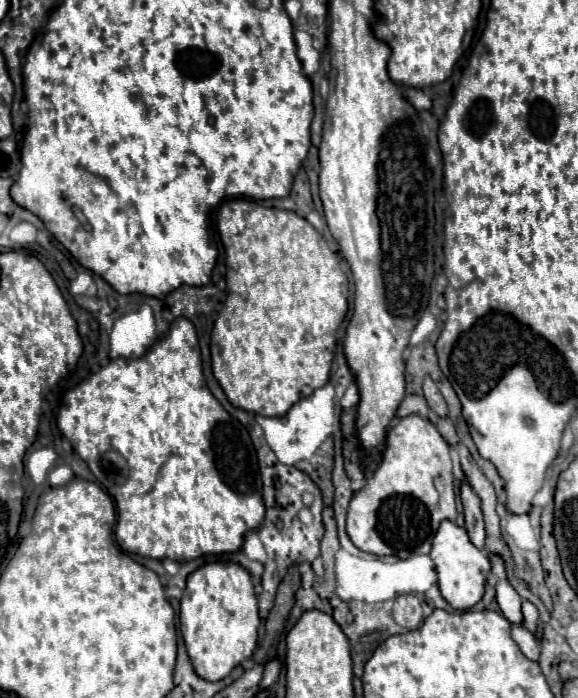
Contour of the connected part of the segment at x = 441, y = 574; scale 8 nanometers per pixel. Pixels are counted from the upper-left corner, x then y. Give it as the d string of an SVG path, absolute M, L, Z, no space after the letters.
M444 520L432 540L430 558L432 558L436 574L438 574L440 594L452 608L468 610L484 596L484 584L486 584L486 576L490 572L490 560L482 550L478 550L478 548L474 548L474 544L470 544L470 538L466 536L464 528L456 526L454 522Z

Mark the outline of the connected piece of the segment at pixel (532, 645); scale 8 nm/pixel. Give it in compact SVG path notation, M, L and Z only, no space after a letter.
M512 624L512 640L520 646L520 650L526 658L530 658L530 660L540 658L540 646L538 646L534 634L530 630L526 630L522 624Z

